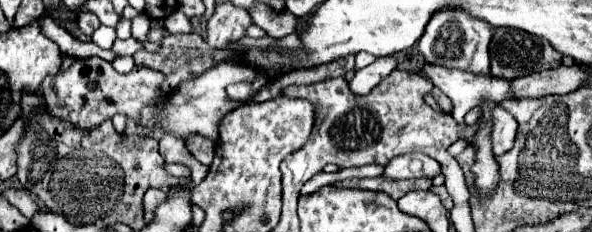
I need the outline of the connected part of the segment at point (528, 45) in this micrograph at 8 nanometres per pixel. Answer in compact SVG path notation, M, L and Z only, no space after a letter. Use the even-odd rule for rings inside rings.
M496 28L490 42L490 62L492 62L492 76L514 80L530 72L540 72L542 68L562 66L562 54L554 52L548 40L530 36L528 32L514 30L514 28Z

